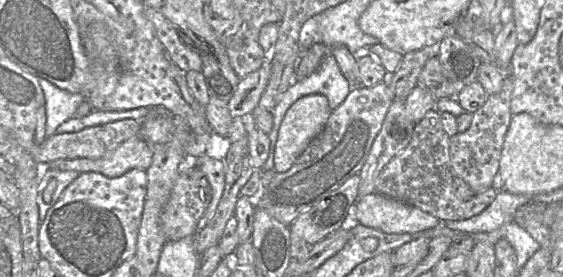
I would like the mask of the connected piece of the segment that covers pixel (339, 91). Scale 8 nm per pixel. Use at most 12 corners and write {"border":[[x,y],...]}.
{"border":[[330,52],[315,72],[294,82],[271,111],[270,150],[261,172],[274,169],[279,128],[287,111],[321,94],[333,111],[353,86]]}

